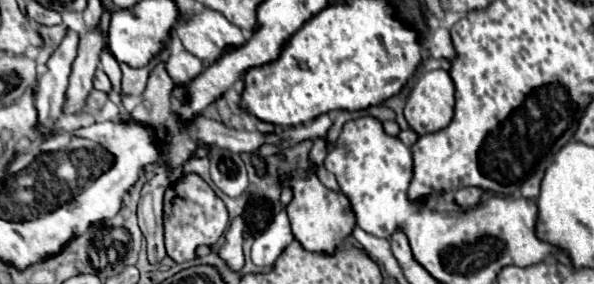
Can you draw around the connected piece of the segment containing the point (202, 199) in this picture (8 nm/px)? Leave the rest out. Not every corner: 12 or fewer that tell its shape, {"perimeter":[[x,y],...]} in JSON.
{"perimeter":[[198,173],[164,193],[164,243],[198,259],[228,229],[224,201]]}

